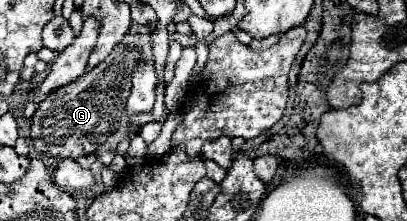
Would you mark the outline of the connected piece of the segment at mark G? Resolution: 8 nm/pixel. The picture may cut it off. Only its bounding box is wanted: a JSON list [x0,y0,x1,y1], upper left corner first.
[31,23,155,161]

